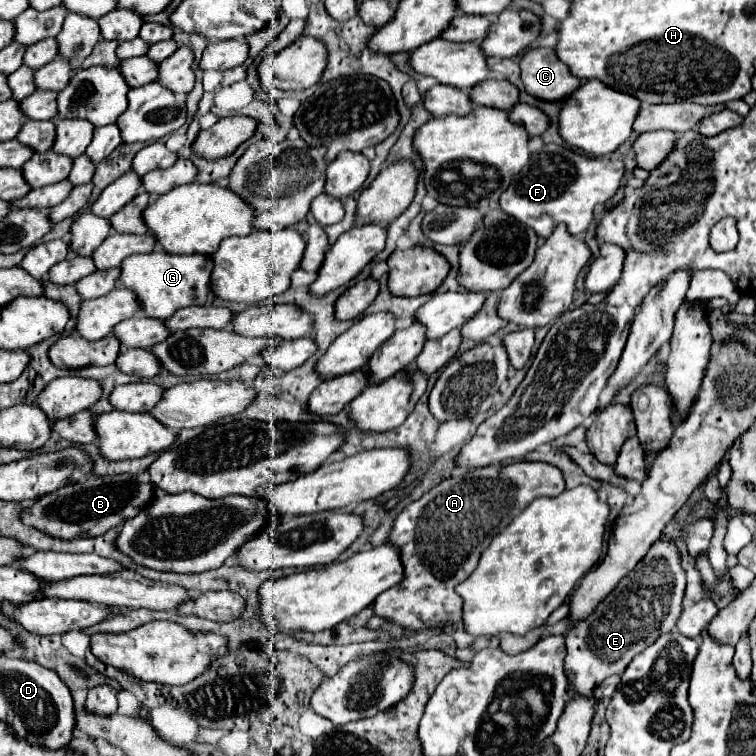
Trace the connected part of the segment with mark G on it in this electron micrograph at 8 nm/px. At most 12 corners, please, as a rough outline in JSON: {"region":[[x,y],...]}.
{"region":[[135,254],[121,284],[147,316],[169,320],[215,300],[213,258]]}

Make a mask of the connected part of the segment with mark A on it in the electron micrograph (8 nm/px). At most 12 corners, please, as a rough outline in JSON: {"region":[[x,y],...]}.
{"region":[[545,462],[485,466],[405,506],[405,578],[375,614],[415,630],[463,616],[455,592],[537,496]]}

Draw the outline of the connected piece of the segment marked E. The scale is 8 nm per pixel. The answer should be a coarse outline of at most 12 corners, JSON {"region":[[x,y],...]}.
{"region":[[661,536],[565,634],[571,694],[591,696],[669,632],[685,570]]}

